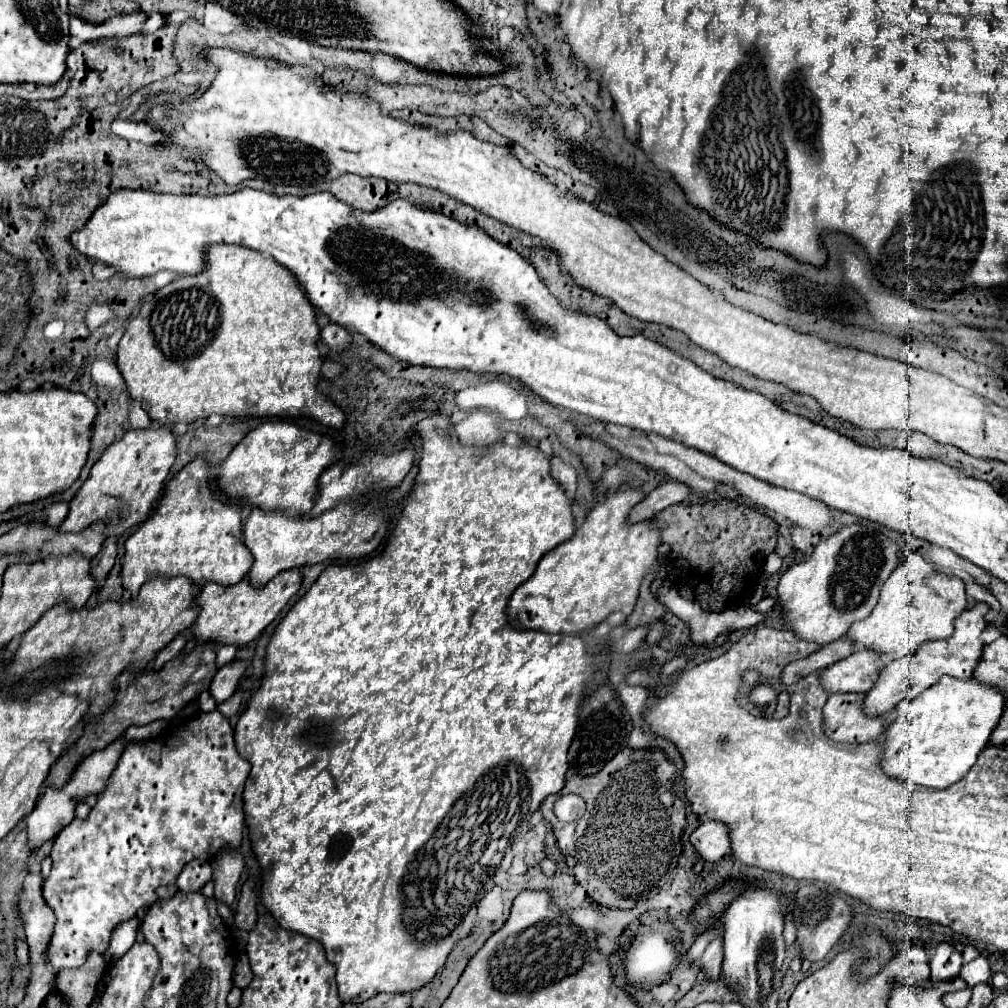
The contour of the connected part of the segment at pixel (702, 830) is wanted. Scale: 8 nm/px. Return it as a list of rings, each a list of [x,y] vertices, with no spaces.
[[[703,820],[703,824],[697,830],[693,830],[689,840],[695,852],[699,854],[699,858],[707,862],[717,862],[731,850],[727,826],[715,820]]]

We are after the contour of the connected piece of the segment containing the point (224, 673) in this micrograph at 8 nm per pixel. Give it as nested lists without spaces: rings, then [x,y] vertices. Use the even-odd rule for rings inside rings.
[[[239,660],[231,662],[229,666],[223,666],[221,670],[217,670],[217,674],[215,674],[215,678],[209,686],[211,696],[215,696],[217,702],[225,702],[227,698],[231,698],[243,670],[245,670],[245,662],[239,662]]]

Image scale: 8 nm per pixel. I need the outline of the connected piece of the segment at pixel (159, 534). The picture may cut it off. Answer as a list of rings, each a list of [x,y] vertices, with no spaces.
[[[201,456],[173,476],[155,512],[127,538],[121,566],[121,586],[135,598],[139,588],[157,578],[185,576],[193,584],[217,582],[233,586],[251,570],[253,556],[243,546],[241,510],[233,502],[221,502],[207,482],[207,460]]]

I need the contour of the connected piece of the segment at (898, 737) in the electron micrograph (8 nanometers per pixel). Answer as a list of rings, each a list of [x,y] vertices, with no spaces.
[[[943,676],[939,684],[925,690],[917,698],[903,700],[895,708],[895,718],[889,722],[885,732],[881,734],[879,742],[883,752],[879,756],[881,770],[891,778],[903,778],[911,784],[925,786],[925,788],[947,788],[955,784],[971,766],[977,762],[979,752],[987,746],[993,728],[997,726],[1005,706],[1005,696],[991,686],[979,684],[977,680],[955,680],[951,676]]]

